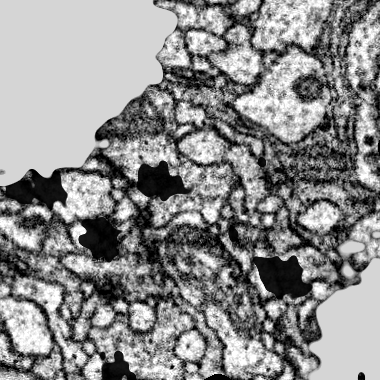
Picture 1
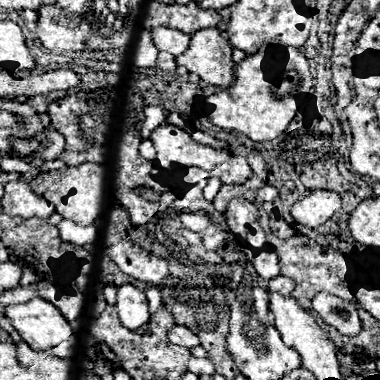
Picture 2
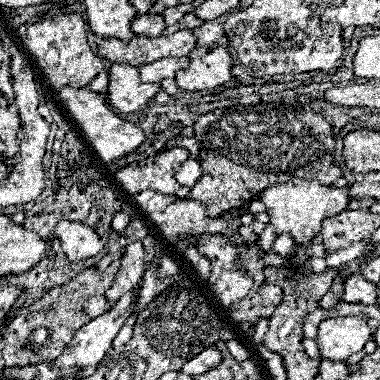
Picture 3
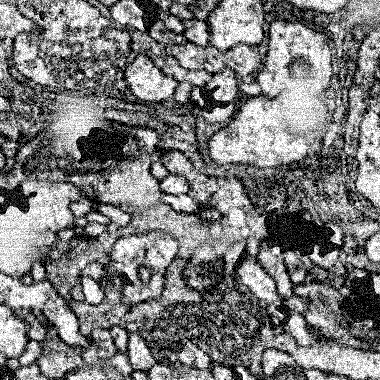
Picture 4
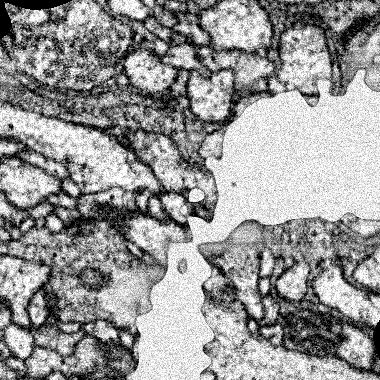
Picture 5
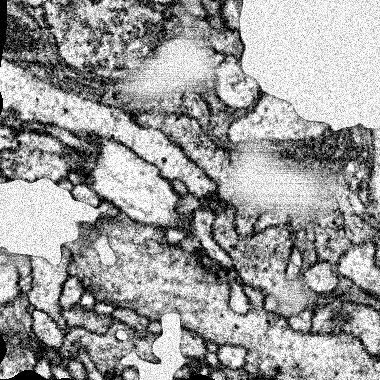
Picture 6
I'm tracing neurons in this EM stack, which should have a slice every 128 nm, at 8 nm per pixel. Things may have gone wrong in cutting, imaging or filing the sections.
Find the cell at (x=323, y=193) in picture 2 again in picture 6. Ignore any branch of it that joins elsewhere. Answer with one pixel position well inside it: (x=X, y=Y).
(x=319, y=278)

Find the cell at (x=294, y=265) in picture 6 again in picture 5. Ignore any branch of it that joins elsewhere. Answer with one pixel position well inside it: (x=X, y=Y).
(x=268, y=259)

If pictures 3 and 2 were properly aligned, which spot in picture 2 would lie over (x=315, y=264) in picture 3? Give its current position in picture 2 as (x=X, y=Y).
(x=54, y=244)

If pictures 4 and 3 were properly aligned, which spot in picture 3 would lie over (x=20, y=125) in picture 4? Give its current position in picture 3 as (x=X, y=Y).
(x=338, y=118)

